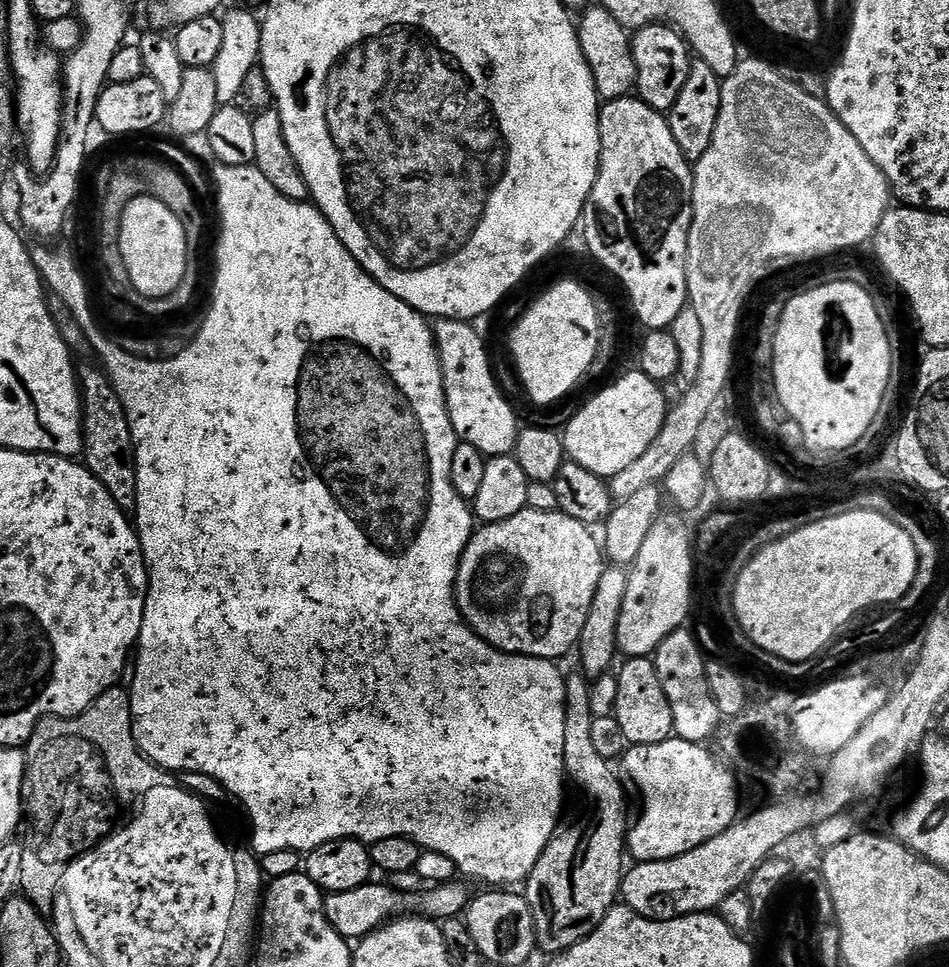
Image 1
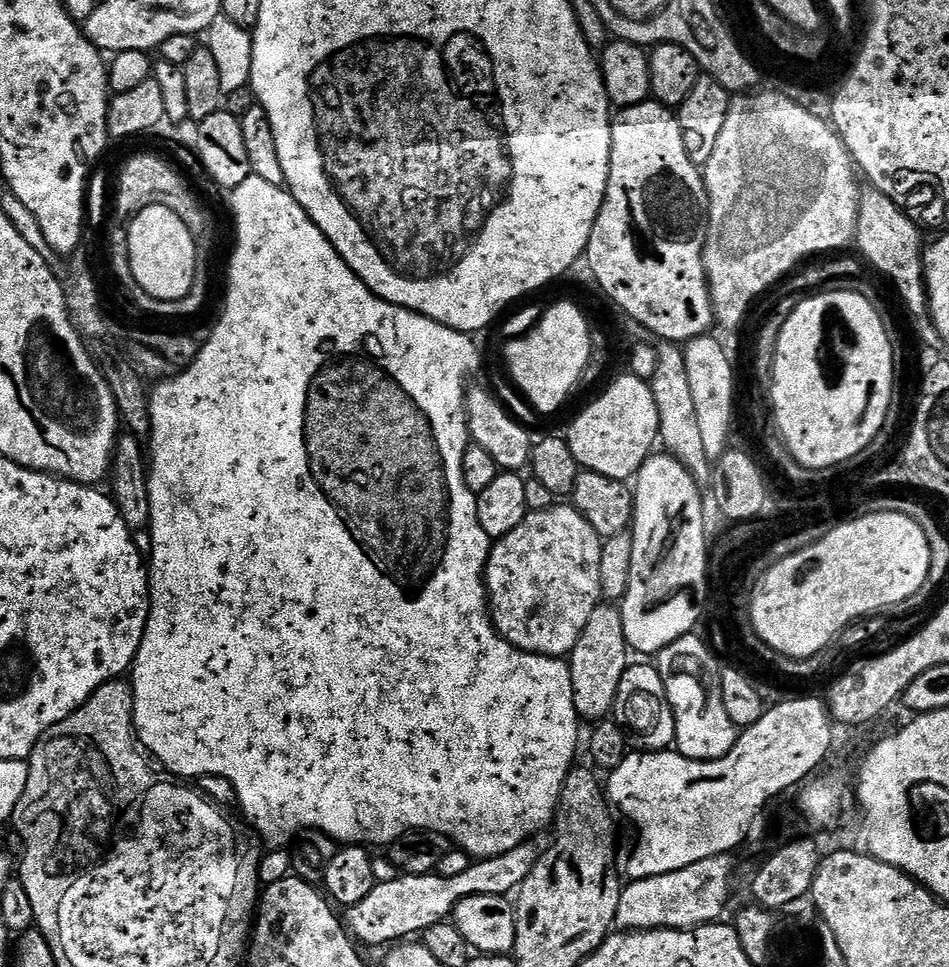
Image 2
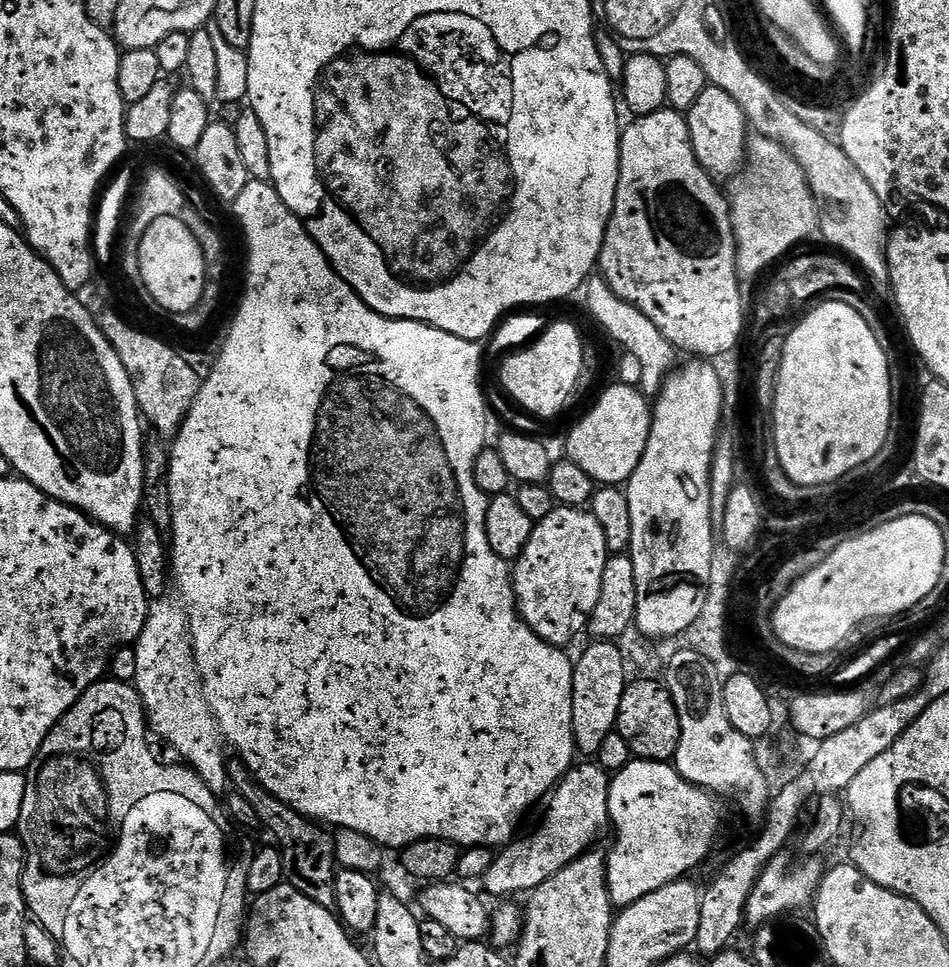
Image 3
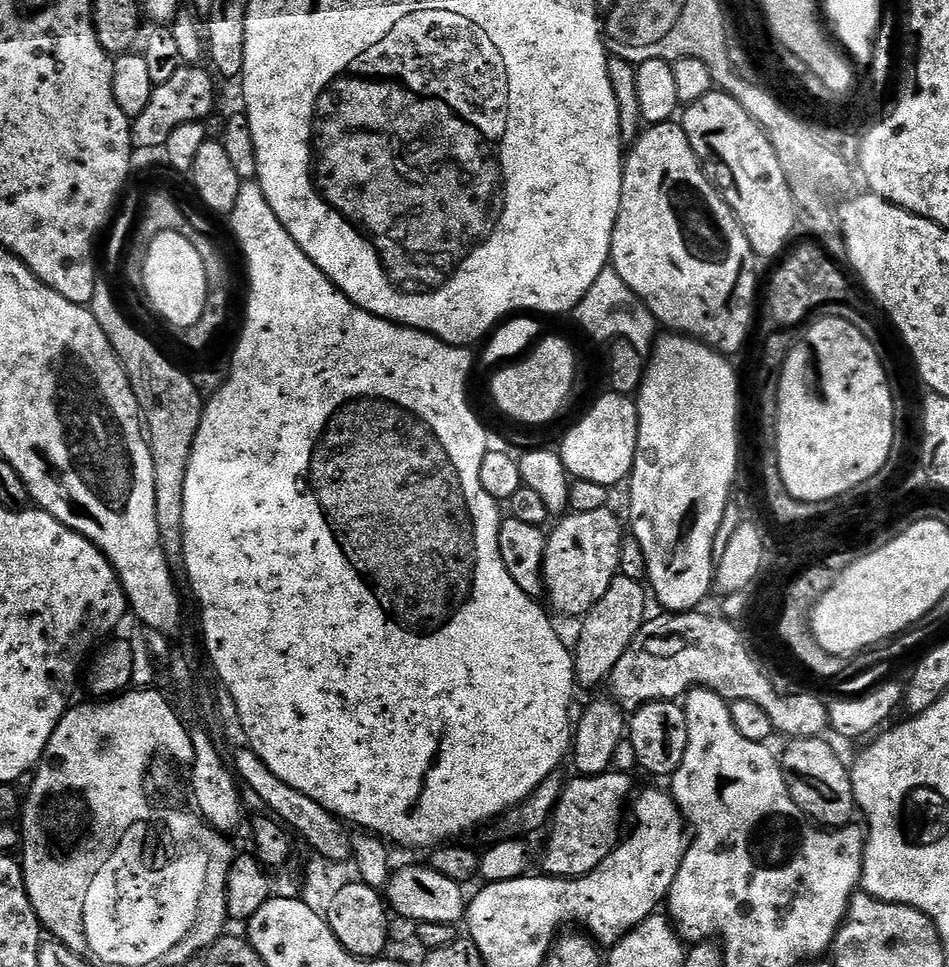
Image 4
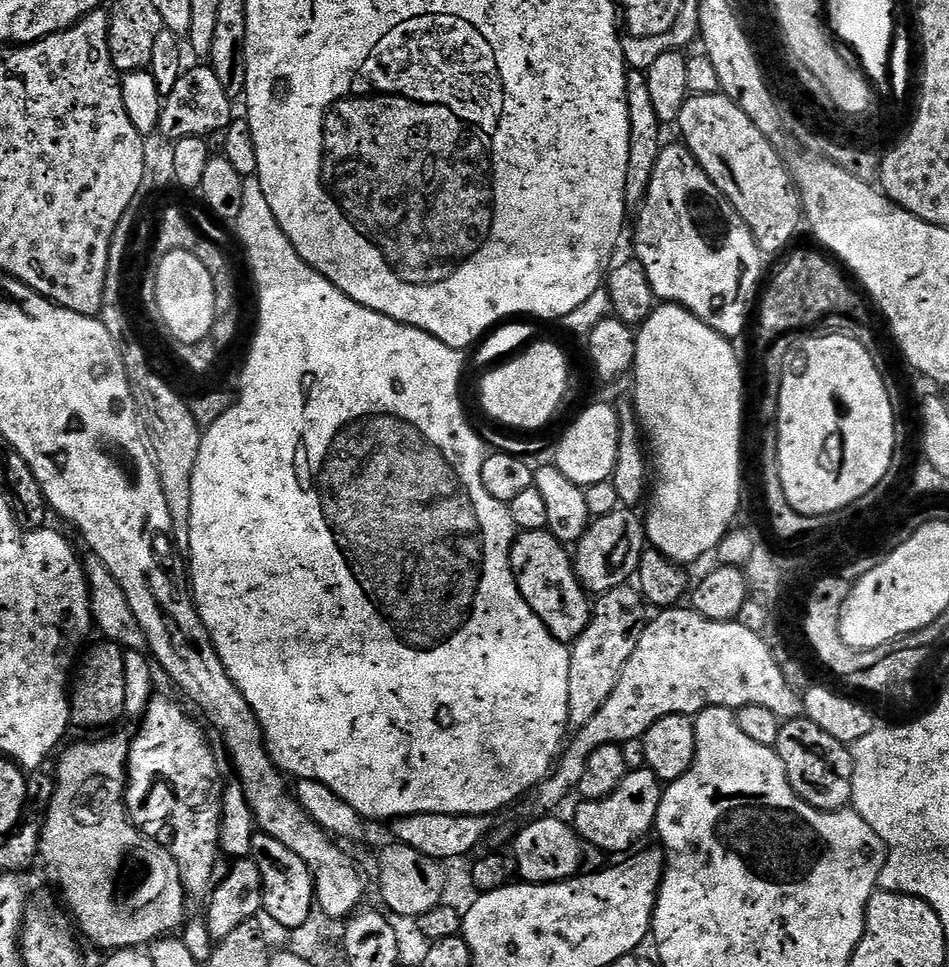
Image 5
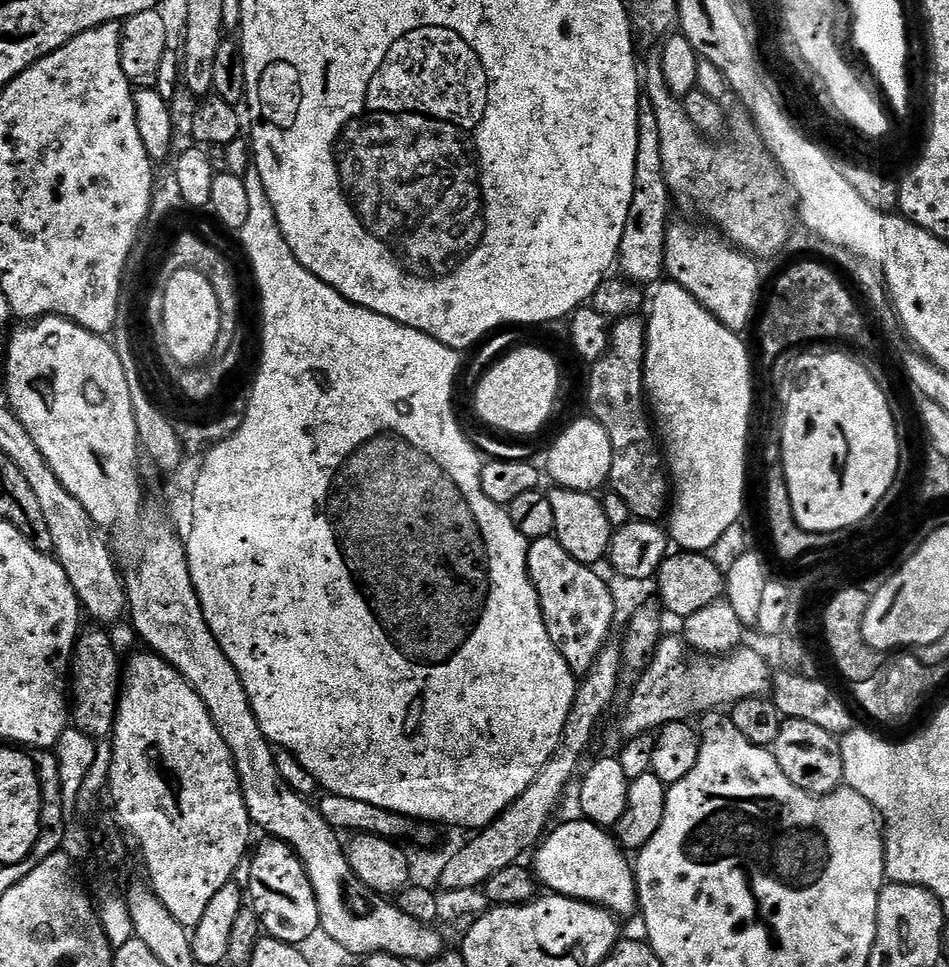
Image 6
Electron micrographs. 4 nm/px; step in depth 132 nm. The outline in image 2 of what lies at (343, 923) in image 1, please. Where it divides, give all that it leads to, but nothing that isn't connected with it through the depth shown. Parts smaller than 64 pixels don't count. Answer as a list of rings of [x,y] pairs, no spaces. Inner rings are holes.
[[[536,842],[519,844],[514,850],[506,854],[489,856],[487,858],[477,859],[462,874],[453,876],[442,876],[433,874],[430,876],[409,876],[407,874],[394,878],[394,882],[382,882],[375,884],[366,898],[362,902],[347,905],[348,920],[346,916],[346,928],[357,941],[362,940],[372,948],[380,948],[383,944],[387,946],[395,945],[405,938],[412,938],[415,934],[423,934],[430,926],[434,926],[438,921],[451,917],[456,911],[458,902],[467,896],[502,896],[507,897],[515,893],[522,882],[526,882],[528,876],[537,871],[536,863],[540,860],[540,848]]]

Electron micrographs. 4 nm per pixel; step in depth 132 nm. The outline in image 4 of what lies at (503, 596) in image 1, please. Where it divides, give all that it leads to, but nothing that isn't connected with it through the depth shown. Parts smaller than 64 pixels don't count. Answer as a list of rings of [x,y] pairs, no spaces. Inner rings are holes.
[[[611,507],[602,510],[590,510],[590,514],[572,512],[559,521],[560,524],[553,532],[547,533],[548,546],[544,551],[544,587],[547,599],[552,599],[552,604],[560,612],[568,616],[583,618],[590,609],[596,605],[598,598],[610,590],[610,582],[620,571],[620,555],[626,539],[626,528],[620,525],[618,517],[612,513]]]

